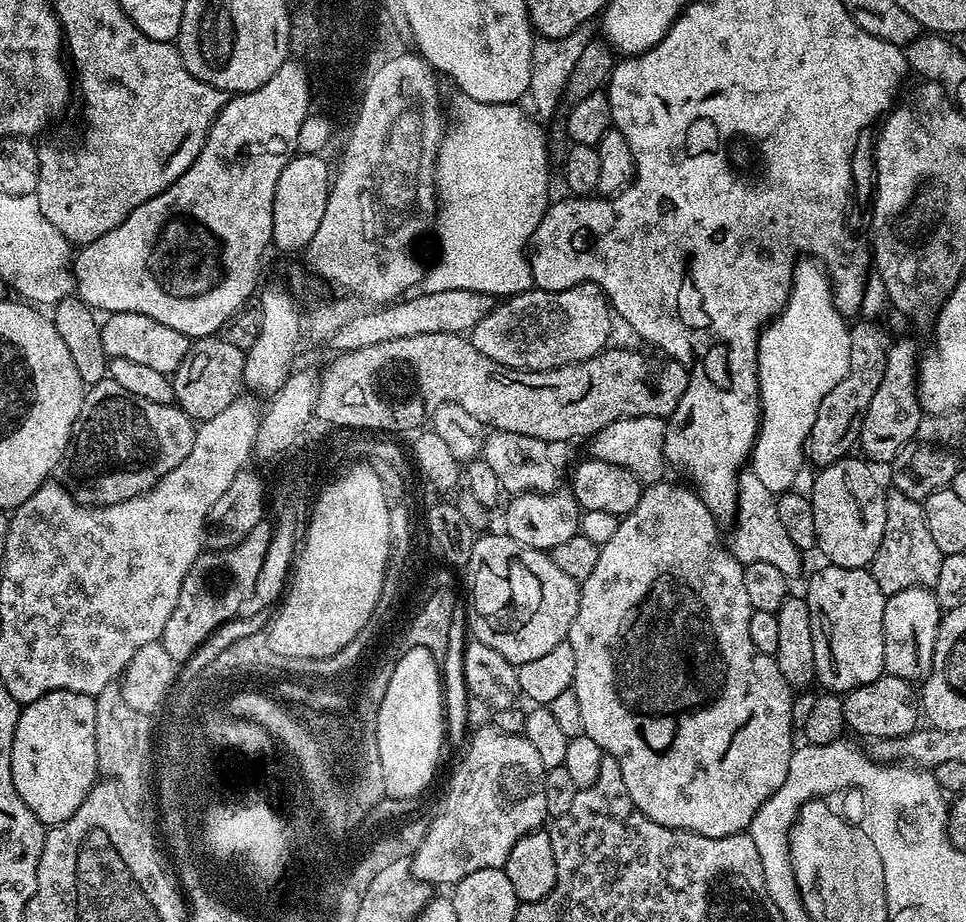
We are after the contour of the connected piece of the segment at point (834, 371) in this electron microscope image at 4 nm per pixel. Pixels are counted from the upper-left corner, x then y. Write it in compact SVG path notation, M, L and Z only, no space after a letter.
M801 259L792 274L792 292L788 295L788 303L780 309L775 319L759 333L756 341L755 368L756 383L758 385L758 427L750 451L750 471L758 474L759 480L765 484L766 490L770 490L774 494L789 491L795 485L792 483L795 482L796 475L800 472L800 459L803 461L806 456L805 448L808 443L810 426L814 422L816 407L820 405L822 398L826 398L826 394L830 394L830 390L834 390L834 386L838 386L838 382L842 382L842 378L846 374L846 370L848 369L848 347L850 346L848 333L850 328L849 325L844 325L844 320L845 317L837 312L836 306L832 302L832 289L825 269L815 259Z

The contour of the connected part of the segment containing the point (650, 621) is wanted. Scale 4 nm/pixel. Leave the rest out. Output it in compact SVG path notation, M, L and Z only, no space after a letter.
M657 482L649 484L641 491L638 506L634 506L634 510L630 510L630 514L623 516L619 521L617 529L614 530L613 537L605 544L600 545L598 562L594 562L594 570L590 570L590 578L586 578L580 584L578 612L574 614L574 622L570 626L566 641L574 650L574 682L572 683L572 688L578 698L578 707L582 714L583 735L594 738L594 742L598 742L598 746L604 753L616 759L618 762L618 770L622 770L622 782L626 782L626 790L630 794L634 806L638 810L642 810L642 814L646 814L646 818L658 822L663 828L677 828L683 832L693 832L706 838L739 836L747 833L751 829L752 819L756 817L758 810L778 791L782 786L782 782L786 782L786 778L788 777L792 753L794 751L794 743L792 744L792 735L794 735L794 729L792 727L792 698L794 689L786 682L786 678L782 678L782 670L778 670L776 657L762 654L756 649L754 642L750 642L750 614L754 609L750 606L750 597L746 594L746 585L742 582L744 565L739 560L733 558L731 547L725 541L724 544L720 541L720 534L716 530L718 526L715 517L701 503L700 497L696 495L691 487L685 486L683 488L680 484L664 483Z

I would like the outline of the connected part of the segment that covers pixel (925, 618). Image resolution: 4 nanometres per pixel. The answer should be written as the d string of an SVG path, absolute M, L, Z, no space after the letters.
M911 588L910 590L898 590L898 594L887 597L882 610L882 654L885 673L894 678L902 678L911 685L923 681L932 671L934 642L941 619L942 609L936 600L935 591L926 588Z

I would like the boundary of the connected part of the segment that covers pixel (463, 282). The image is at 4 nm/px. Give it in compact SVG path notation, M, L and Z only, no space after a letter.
M461 95L460 101L450 108L450 130L445 131L444 139L436 150L436 194L438 211L434 221L435 235L440 235L440 257L432 269L425 271L422 276L424 292L442 290L470 290L482 294L494 295L497 298L516 296L519 292L527 292L533 287L532 265L526 259L526 249L529 247L532 235L538 230L538 222L542 222L544 212L550 203L548 197L548 146L544 142L544 132L520 109L519 103L491 104L478 102L469 96Z

